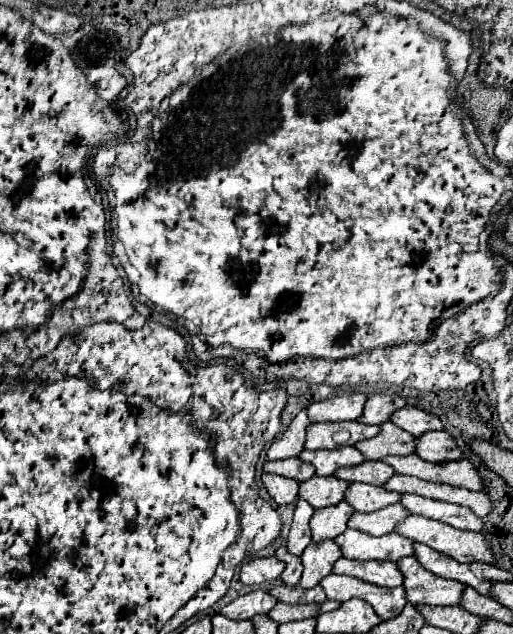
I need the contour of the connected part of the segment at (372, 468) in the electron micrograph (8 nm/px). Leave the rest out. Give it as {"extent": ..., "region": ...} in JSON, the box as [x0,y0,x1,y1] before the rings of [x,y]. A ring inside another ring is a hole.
{"extent":[334,461,394,485],"region":[[[366,461],[366,465],[338,469],[338,473],[334,475],[348,483],[360,481],[360,483],[370,483],[370,485],[384,485],[394,475],[394,469],[386,465],[384,461]]]}

